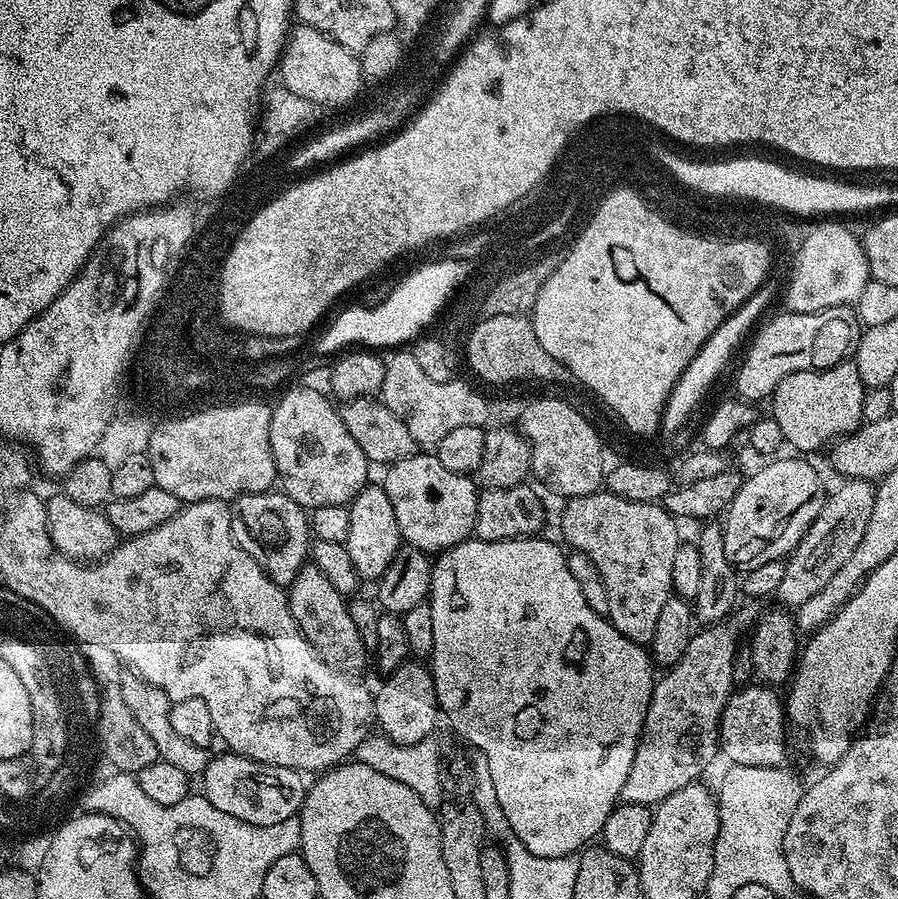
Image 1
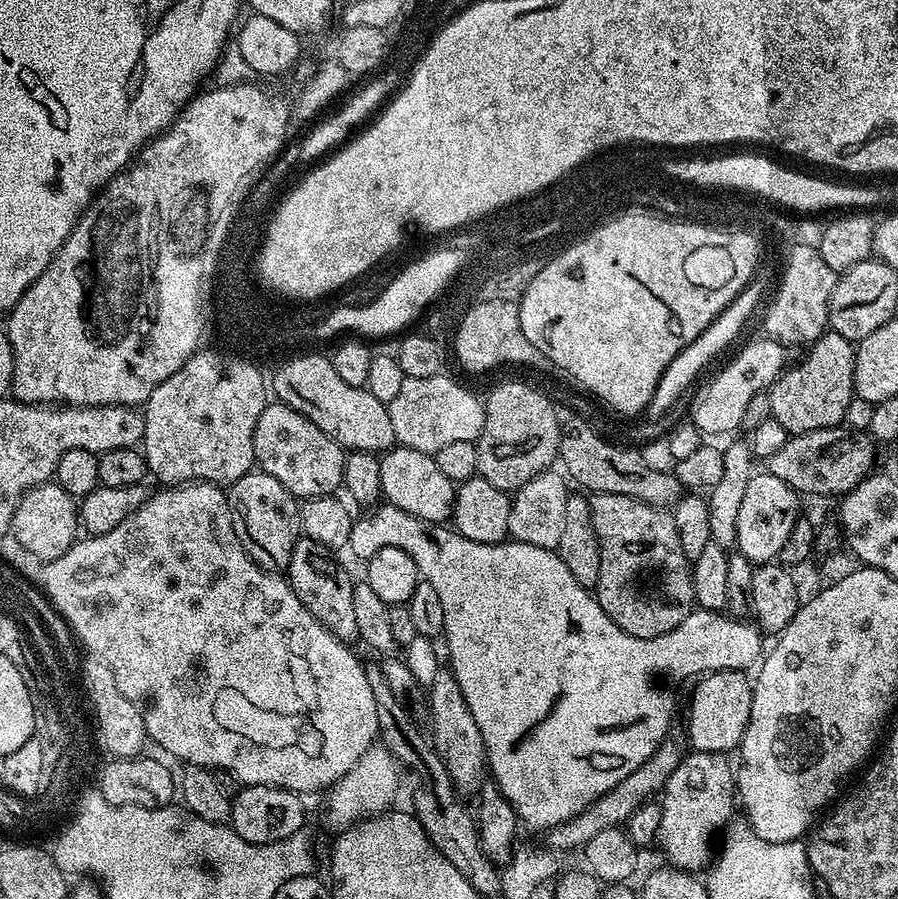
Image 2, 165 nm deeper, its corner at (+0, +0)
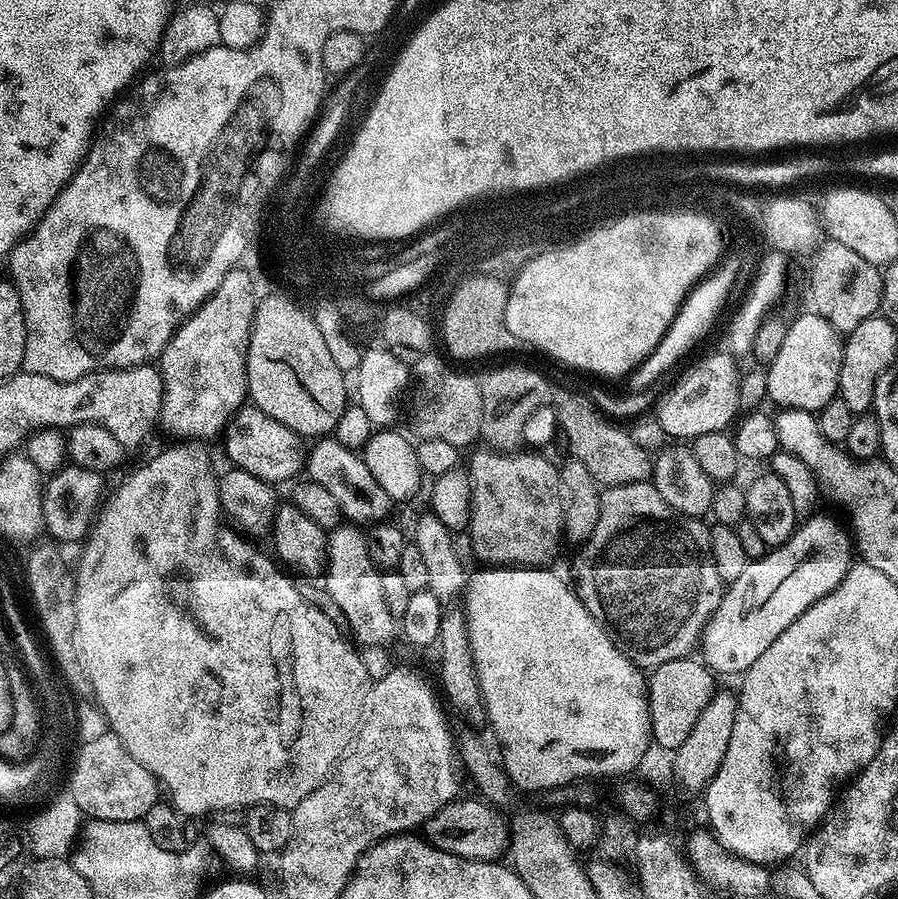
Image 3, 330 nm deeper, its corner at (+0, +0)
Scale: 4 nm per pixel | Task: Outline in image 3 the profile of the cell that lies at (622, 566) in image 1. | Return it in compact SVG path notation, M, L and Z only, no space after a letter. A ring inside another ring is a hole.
M652 482L623 484L613 488L605 487L601 491L598 526L594 526L594 534L577 551L580 553L577 554L576 561L572 564L573 577L571 576L571 579L574 581L576 597L586 606L586 610L590 610L590 614L594 614L597 622L608 631L608 636L616 644L617 650L626 654L626 658L634 661L637 668L641 670L651 670L662 666L662 662L670 662L688 656L691 653L691 648L695 644L697 647L701 643L708 619L716 613L720 600L724 597L726 582L718 574L718 566L714 566L714 558L710 550L710 528L707 523L705 525L703 523L705 523L703 519L684 516L672 509L670 505L662 500L662 495L658 494L658 490L655 489Z

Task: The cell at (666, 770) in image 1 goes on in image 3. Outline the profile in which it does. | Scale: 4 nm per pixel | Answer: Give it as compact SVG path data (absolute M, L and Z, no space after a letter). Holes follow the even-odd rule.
M475 798L476 800L452 800L438 814L434 814L422 826L424 839L429 840L438 850L446 854L461 856L467 860L491 860L499 861L502 854L509 851L510 824L499 812L498 807L493 806L488 800Z

